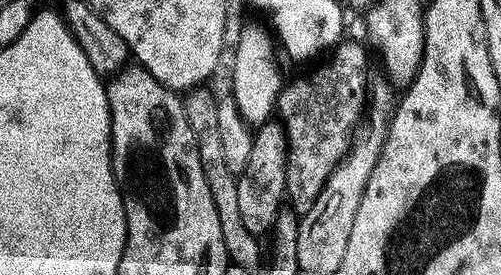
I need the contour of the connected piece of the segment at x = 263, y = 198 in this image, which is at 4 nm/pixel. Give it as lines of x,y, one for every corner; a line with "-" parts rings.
270,121
256,132
251,161
244,174
238,178
243,222
253,235
268,236
274,228
288,194
288,176
288,132
282,122

